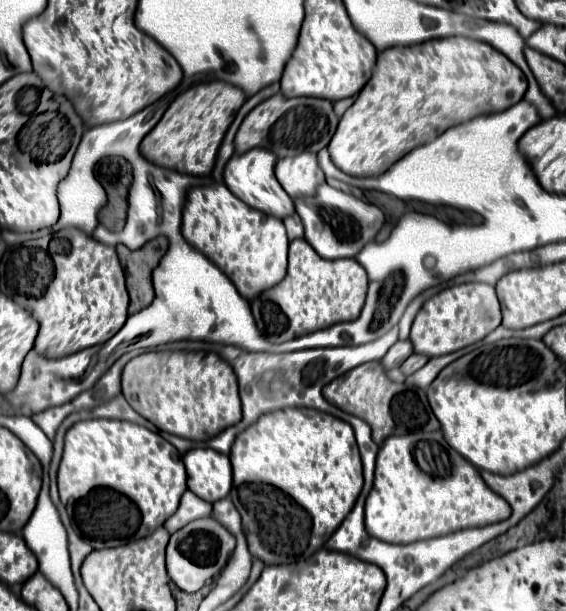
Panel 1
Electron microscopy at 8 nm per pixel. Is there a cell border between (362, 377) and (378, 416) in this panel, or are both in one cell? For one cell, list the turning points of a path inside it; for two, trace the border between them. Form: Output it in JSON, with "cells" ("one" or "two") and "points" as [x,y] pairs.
{"cells":"one","points":[[369,396]]}

